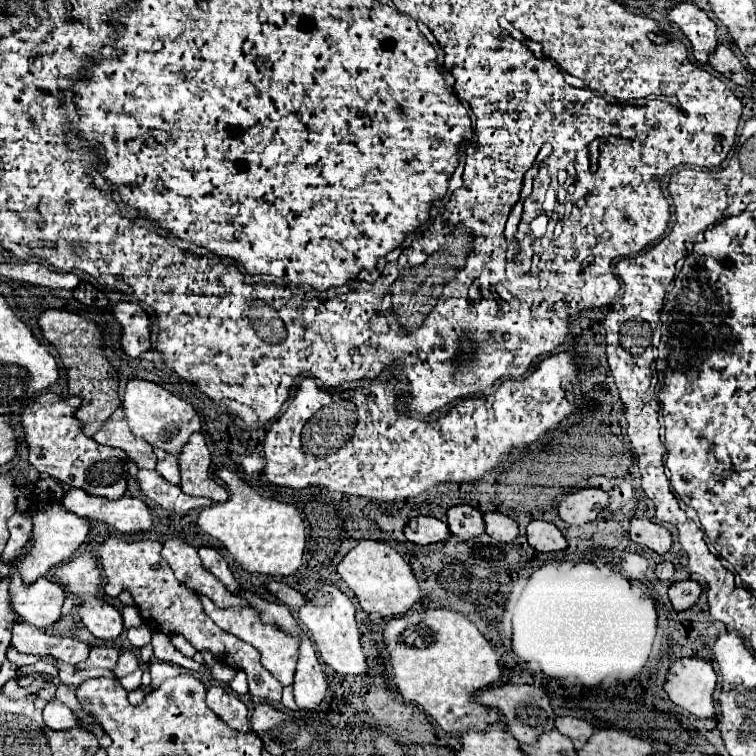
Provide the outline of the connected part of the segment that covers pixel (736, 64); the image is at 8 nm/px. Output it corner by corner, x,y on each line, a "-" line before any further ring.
718,46
710,66
714,70
718,70
720,74
724,74
726,78
730,78
732,82
740,82
740,84
748,84
748,70
742,66
742,62
736,58
736,54
728,48
728,46

